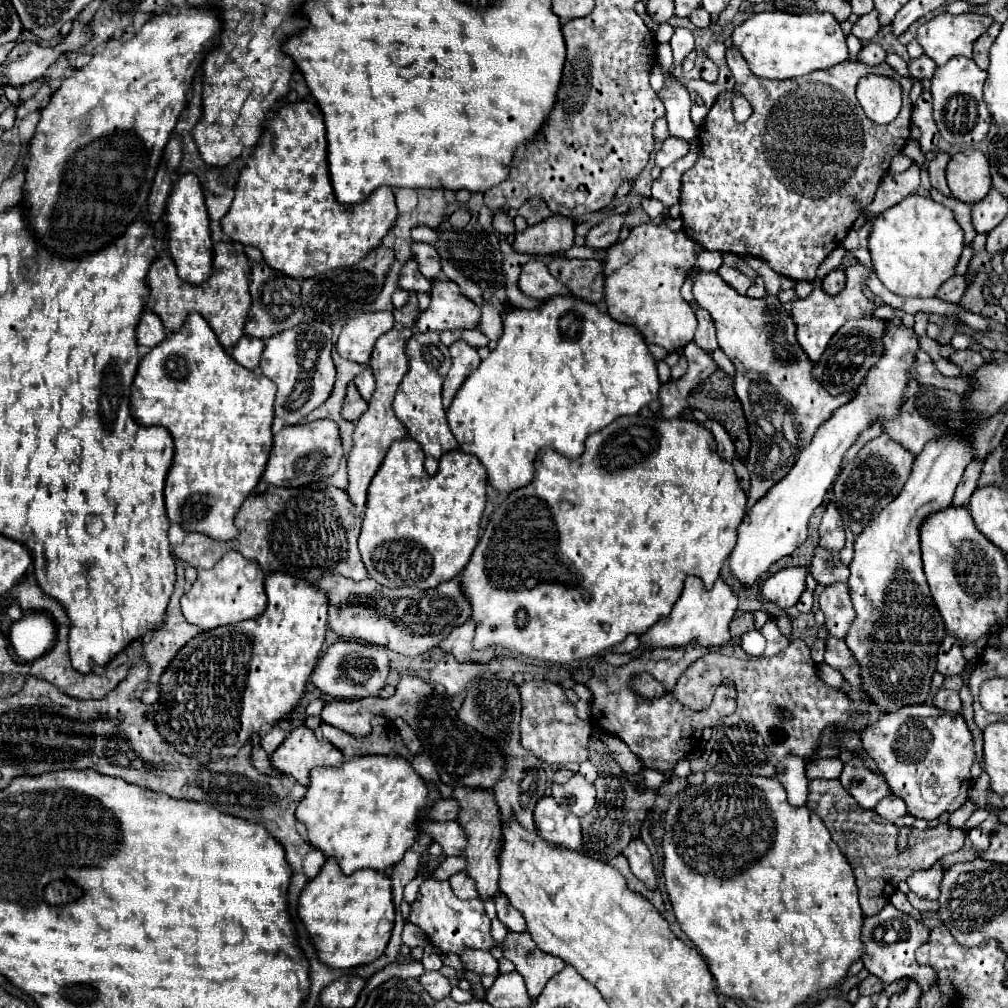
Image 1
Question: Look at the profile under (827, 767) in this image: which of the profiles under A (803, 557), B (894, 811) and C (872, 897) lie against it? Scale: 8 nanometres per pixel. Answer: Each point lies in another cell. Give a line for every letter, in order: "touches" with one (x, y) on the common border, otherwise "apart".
A: apart
B: apart
C: touches (824, 778)

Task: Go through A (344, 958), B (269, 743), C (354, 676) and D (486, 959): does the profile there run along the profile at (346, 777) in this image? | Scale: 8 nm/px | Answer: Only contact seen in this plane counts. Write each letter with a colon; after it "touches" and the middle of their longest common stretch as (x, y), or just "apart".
A: touches (354, 870)
B: apart
C: apart
D: apart

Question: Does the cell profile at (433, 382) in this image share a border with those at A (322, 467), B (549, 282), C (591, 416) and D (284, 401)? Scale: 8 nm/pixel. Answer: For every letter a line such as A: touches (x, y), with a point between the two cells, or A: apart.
A: apart
B: apart
C: touches (451, 430)
D: apart

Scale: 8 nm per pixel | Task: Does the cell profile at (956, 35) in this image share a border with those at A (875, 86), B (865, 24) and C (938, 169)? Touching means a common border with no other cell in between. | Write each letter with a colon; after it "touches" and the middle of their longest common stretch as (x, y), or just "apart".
A: apart
B: apart
C: apart

